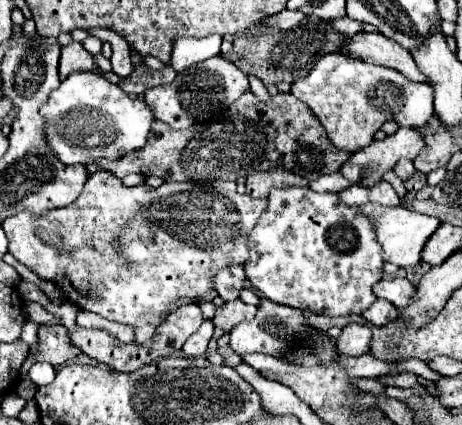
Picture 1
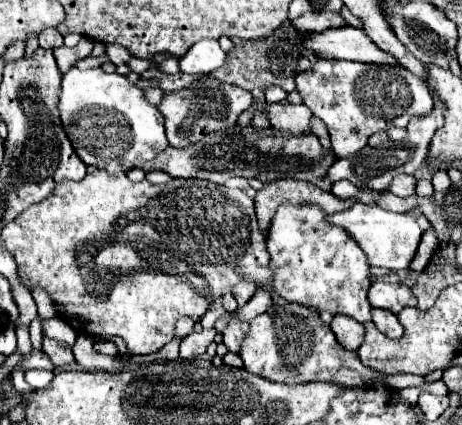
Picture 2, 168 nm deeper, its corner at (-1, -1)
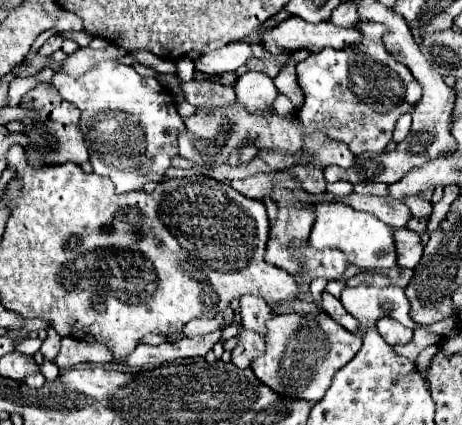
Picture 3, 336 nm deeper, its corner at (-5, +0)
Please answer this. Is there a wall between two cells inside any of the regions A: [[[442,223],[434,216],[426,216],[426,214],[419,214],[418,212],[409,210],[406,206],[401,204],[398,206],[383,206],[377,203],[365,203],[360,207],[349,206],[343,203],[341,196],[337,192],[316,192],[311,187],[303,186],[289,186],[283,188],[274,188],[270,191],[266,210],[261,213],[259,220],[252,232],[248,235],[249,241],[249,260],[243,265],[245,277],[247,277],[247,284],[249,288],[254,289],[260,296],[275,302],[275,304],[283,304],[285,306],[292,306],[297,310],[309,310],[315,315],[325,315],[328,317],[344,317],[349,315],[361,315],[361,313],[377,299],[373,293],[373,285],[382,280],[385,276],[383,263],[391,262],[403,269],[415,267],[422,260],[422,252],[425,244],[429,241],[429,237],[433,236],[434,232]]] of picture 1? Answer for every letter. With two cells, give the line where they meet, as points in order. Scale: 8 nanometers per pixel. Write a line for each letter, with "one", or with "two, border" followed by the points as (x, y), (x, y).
A: two, border (359, 207), (358, 209), (364, 215), (373, 220), (381, 246), (381, 256), (384, 261)

